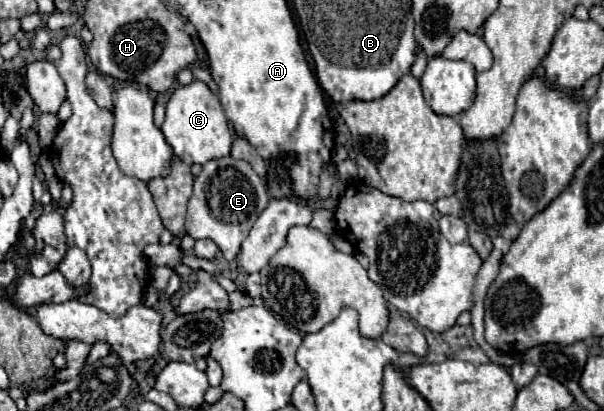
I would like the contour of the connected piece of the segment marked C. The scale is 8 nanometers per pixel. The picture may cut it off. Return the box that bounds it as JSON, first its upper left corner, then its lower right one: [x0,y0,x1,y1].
[161,80,233,166]

